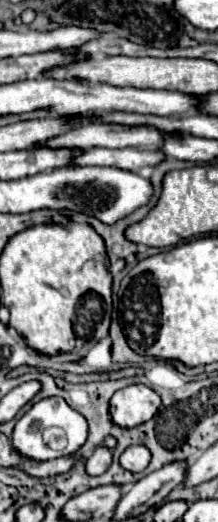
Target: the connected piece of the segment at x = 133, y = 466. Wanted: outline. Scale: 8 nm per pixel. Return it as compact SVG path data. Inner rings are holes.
M130 446L120 456L120 464L130 472L142 472L152 460L152 454L146 446Z

